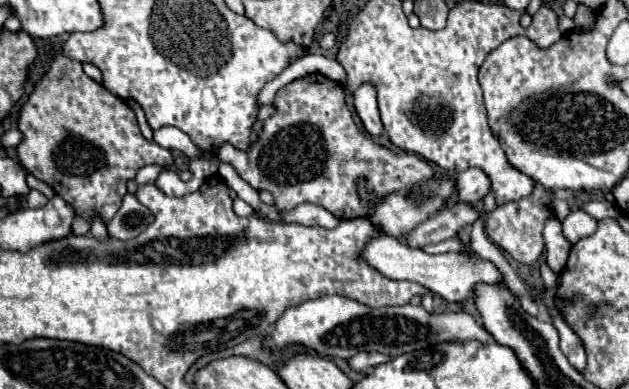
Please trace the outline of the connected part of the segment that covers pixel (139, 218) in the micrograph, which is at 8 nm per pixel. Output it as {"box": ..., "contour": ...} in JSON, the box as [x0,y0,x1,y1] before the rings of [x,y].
{"box":[108,192,154,240],"contour":[[[128,192],[116,216],[108,224],[108,236],[118,240],[132,240],[140,232],[144,232],[144,228],[150,226],[152,220],[154,220],[152,212],[144,204],[140,204],[134,194]]]}

